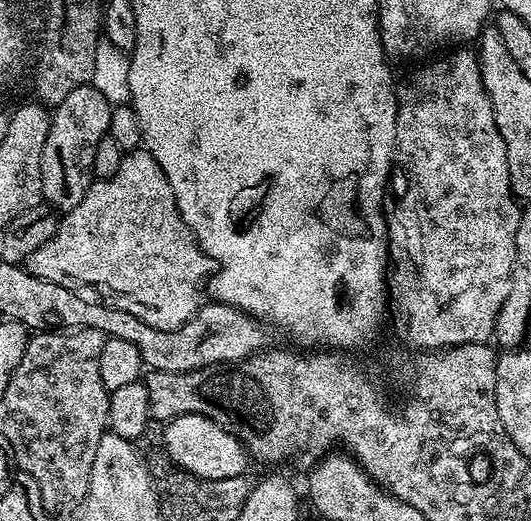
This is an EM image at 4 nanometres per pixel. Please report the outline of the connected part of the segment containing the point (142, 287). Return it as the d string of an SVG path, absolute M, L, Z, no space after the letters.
M145 149L128 150L113 177L95 179L85 197L81 197L81 202L60 218L57 233L53 233L53 237L49 237L37 253L27 258L25 269L33 277L41 277L45 281L71 285L89 283L125 295L141 306L149 307L152 311L144 310L143 320L162 331L172 331L185 325L199 312L213 274L211 259L195 240L194 231L185 225L161 165L157 165Z

